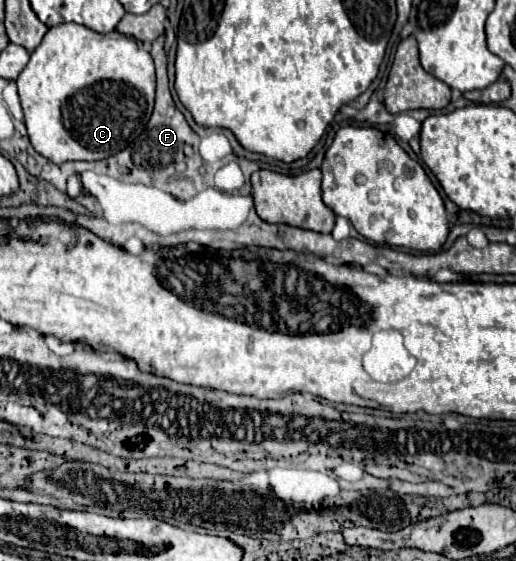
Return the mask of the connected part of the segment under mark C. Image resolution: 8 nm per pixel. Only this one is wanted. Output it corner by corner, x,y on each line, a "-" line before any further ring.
61,23
51,27
41,45
31,53
27,67
17,79
17,87
27,133
37,153
59,165
65,161
97,161
119,153
145,129
153,111
155,67
143,45
127,35
117,31
101,35
77,23

